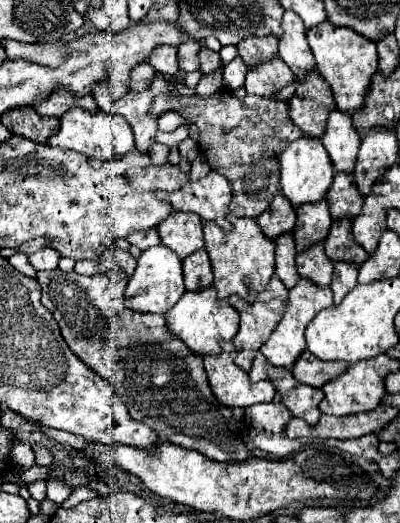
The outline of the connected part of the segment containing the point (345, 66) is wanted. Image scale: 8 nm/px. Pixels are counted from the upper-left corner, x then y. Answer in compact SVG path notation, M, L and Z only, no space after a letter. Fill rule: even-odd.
M329 21L317 25L315 29L309 29L307 39L309 39L309 47L315 55L321 77L333 89L337 109L341 109L345 113L359 111L365 103L365 95L367 95L371 77L377 73L377 63L379 63L377 47L371 41L365 41L365 37L361 37L359 33L353 33L353 29L335 27Z

